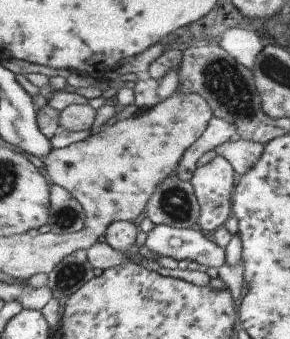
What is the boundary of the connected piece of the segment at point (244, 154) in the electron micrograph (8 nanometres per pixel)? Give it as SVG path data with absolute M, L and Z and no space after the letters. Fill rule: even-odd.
M239 139L234 143L222 142L214 151L229 162L237 175L242 176L257 163L262 149L260 143Z

